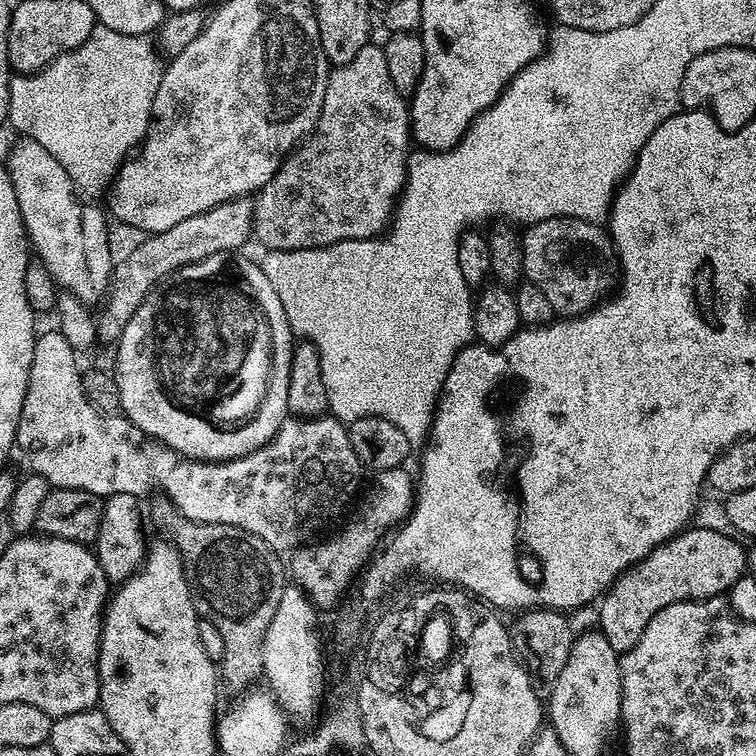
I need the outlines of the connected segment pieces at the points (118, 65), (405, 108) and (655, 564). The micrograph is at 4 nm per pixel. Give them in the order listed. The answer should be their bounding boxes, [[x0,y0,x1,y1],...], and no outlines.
[[8,26,161,196],[252,42,410,250],[598,526,748,654]]

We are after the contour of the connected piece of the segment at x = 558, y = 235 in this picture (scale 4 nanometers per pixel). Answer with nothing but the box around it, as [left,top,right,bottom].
[523,218,617,317]

